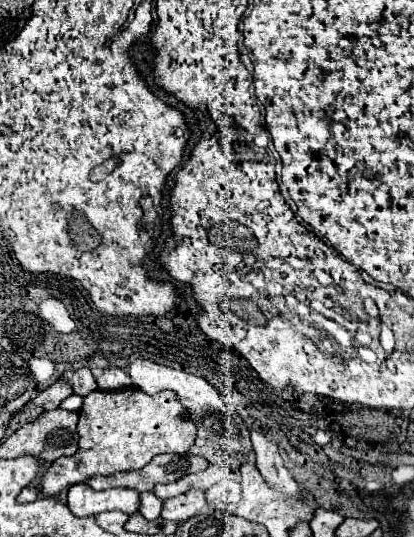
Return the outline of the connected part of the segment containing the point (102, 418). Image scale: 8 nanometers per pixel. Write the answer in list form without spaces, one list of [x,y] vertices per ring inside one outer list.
[[[130,387],[120,391],[92,391],[84,397],[84,405],[80,409],[80,421],[78,421],[78,451],[72,457],[60,457],[52,463],[52,467],[42,477],[40,491],[44,495],[58,495],[62,489],[72,487],[76,483],[84,483],[92,475],[112,475],[118,471],[134,471],[142,469],[152,461],[158,453],[188,453],[188,447],[196,439],[196,425],[190,419],[182,419],[182,413],[186,409],[180,405],[176,393],[164,391],[156,397],[146,395],[144,391]]]

